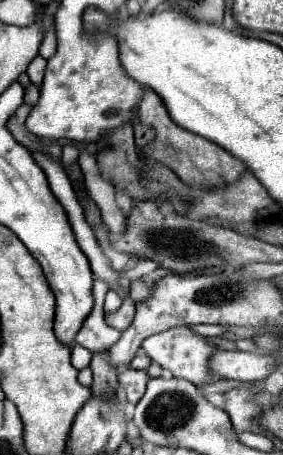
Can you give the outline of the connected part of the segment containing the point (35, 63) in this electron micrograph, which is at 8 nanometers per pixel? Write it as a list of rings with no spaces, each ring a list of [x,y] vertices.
[[[36,56],[30,64],[28,64],[28,70],[26,74],[30,76],[30,82],[34,86],[40,86],[42,84],[42,76],[44,76],[44,68],[46,68],[46,60],[42,56]]]

